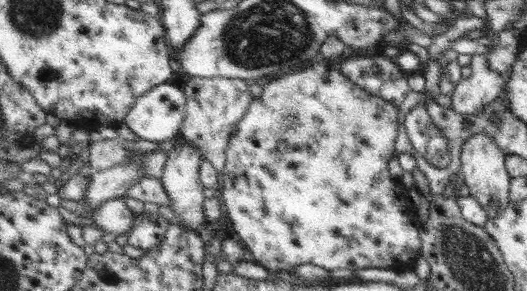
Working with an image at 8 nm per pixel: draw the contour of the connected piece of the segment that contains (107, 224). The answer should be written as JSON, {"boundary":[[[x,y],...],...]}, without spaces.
{"boundary":[[[121,198],[109,199],[103,202],[97,209],[93,209],[93,226],[103,232],[113,235],[131,234],[136,214],[123,202]]]}

